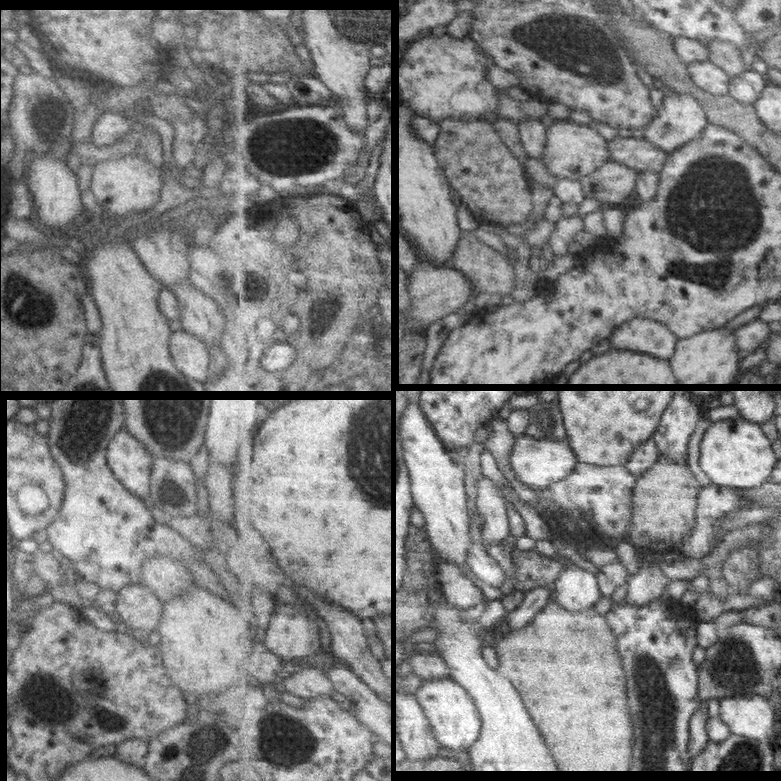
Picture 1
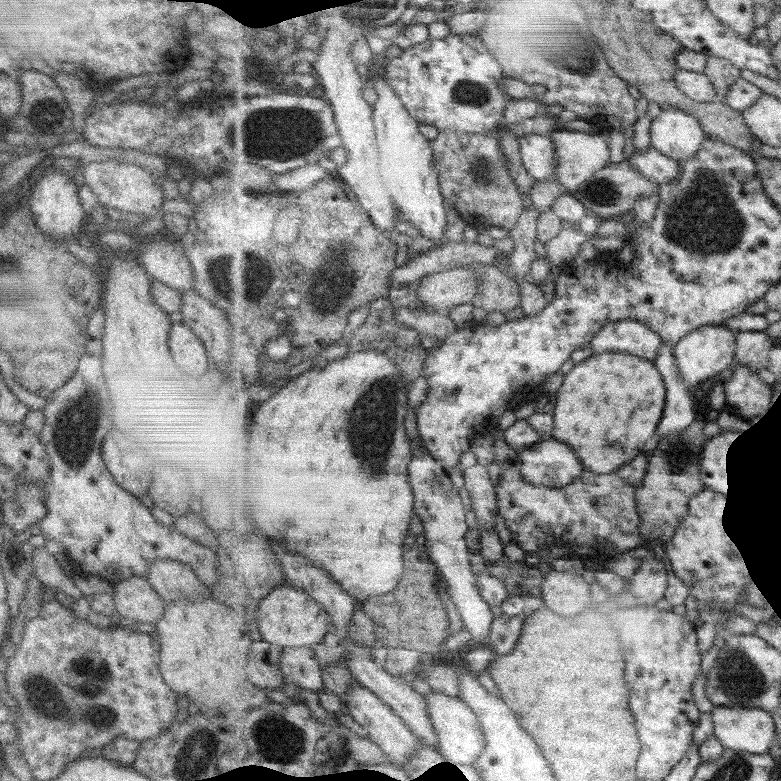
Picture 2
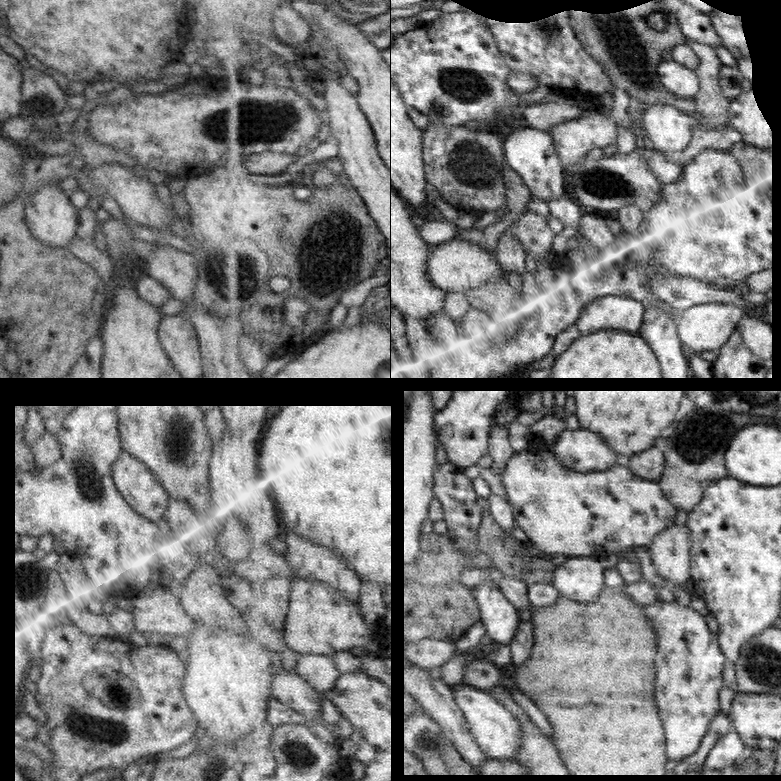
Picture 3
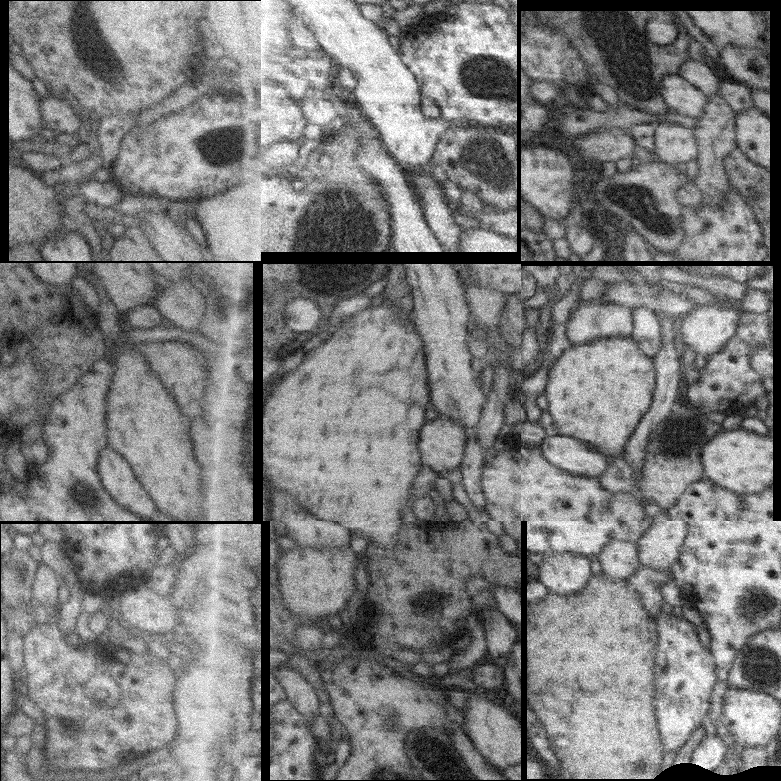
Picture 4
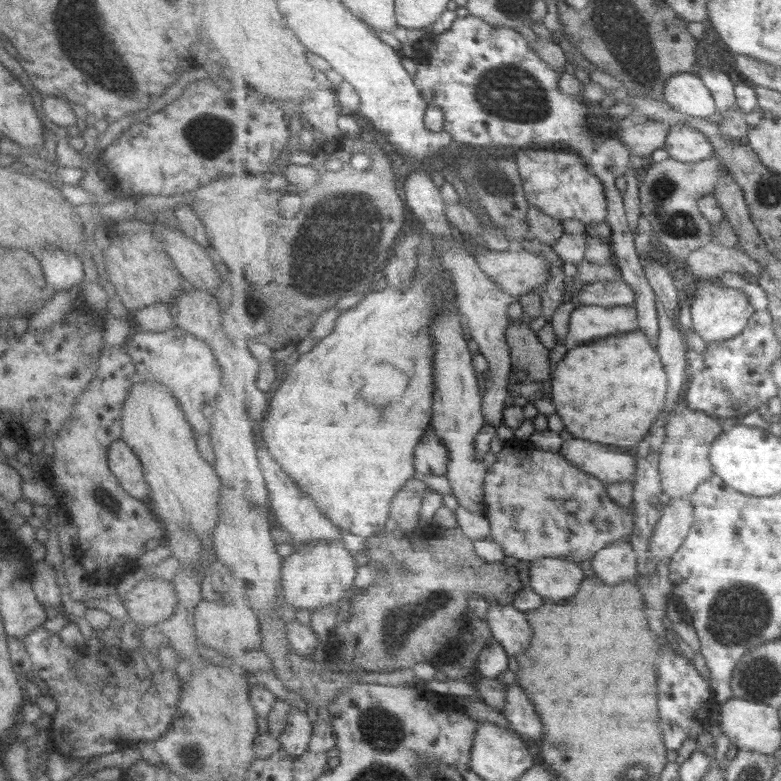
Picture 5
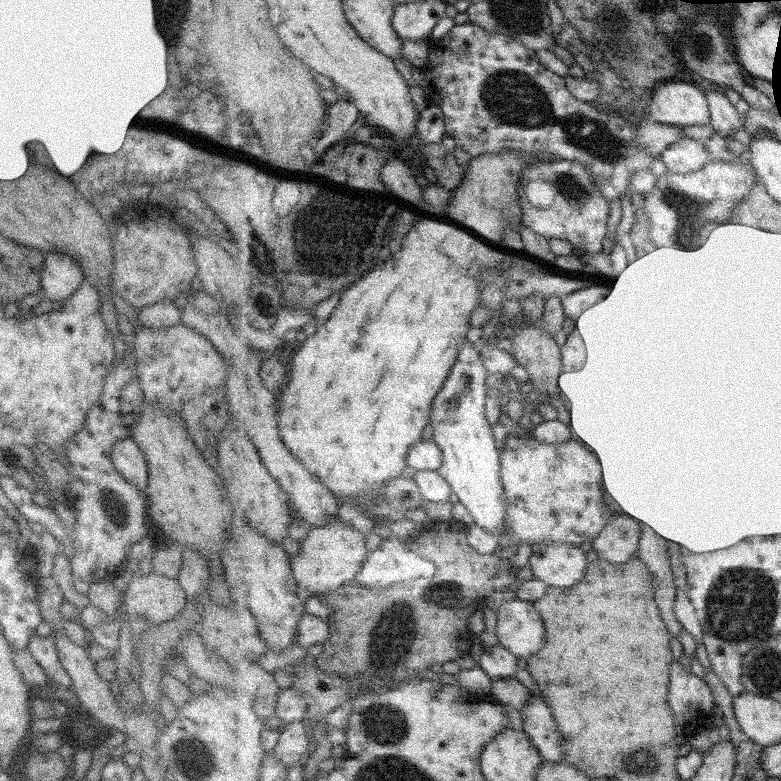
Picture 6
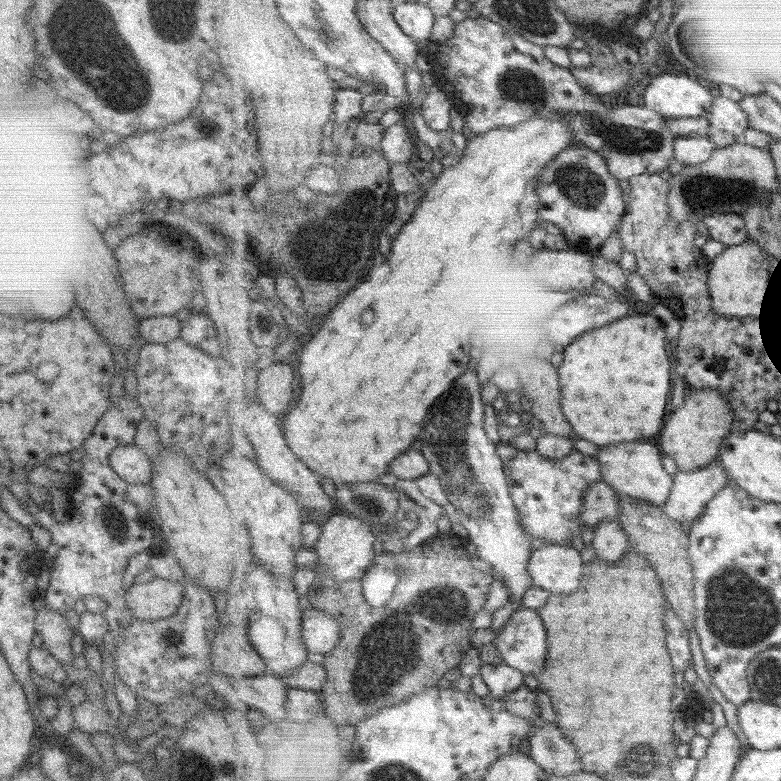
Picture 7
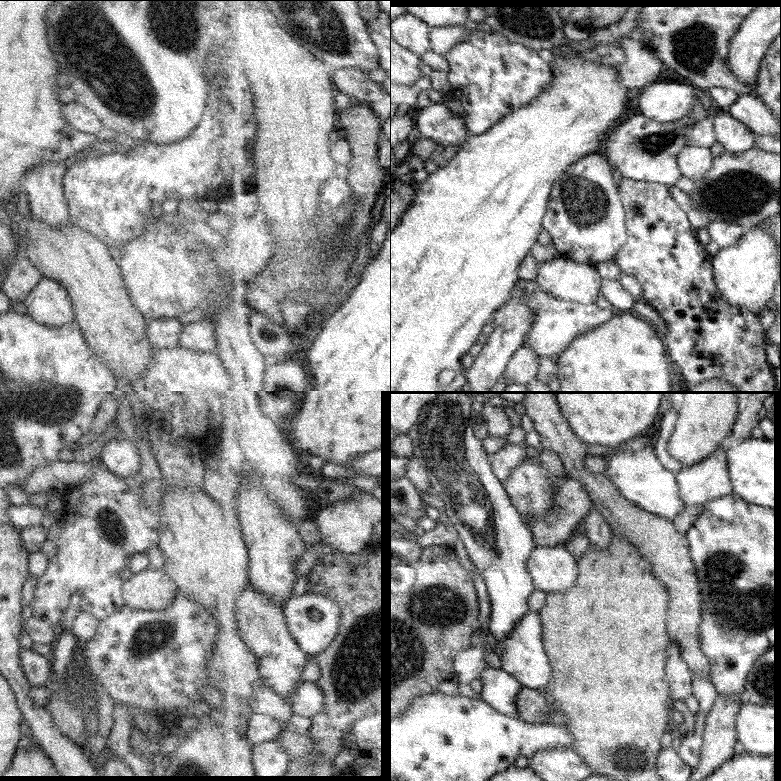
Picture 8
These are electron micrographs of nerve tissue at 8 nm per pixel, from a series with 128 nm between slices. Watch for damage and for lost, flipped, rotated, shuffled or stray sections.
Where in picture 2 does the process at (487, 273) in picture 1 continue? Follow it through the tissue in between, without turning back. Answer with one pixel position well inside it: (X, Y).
(498, 293)

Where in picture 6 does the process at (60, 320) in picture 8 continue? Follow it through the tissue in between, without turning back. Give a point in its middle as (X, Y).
(60, 277)

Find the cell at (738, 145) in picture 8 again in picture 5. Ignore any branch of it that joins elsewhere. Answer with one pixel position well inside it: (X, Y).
(722, 87)

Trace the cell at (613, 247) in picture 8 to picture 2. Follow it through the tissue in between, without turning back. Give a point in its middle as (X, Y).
(539, 154)

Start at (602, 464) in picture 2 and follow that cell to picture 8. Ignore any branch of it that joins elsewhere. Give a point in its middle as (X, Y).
(616, 381)

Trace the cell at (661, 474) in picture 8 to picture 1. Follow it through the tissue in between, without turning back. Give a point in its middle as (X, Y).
(538, 463)

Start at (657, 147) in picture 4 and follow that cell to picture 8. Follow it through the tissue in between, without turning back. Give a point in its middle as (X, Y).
(695, 162)

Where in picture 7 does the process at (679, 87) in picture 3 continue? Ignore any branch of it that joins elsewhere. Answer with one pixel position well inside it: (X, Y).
(676, 97)

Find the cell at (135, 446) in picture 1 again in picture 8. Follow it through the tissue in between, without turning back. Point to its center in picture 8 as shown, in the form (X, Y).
(121, 457)

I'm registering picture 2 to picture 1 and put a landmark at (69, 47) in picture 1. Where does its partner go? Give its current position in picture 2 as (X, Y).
(68, 37)

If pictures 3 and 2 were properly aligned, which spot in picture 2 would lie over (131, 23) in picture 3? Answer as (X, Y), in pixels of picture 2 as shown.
(137, 33)

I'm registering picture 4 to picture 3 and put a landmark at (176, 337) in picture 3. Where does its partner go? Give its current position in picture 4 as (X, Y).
(174, 357)

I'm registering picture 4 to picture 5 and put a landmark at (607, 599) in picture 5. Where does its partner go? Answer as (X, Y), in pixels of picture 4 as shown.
(614, 588)

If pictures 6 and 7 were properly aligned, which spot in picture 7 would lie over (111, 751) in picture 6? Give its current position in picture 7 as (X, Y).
(110, 754)

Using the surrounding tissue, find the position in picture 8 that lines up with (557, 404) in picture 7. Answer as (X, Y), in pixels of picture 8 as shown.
(550, 407)

